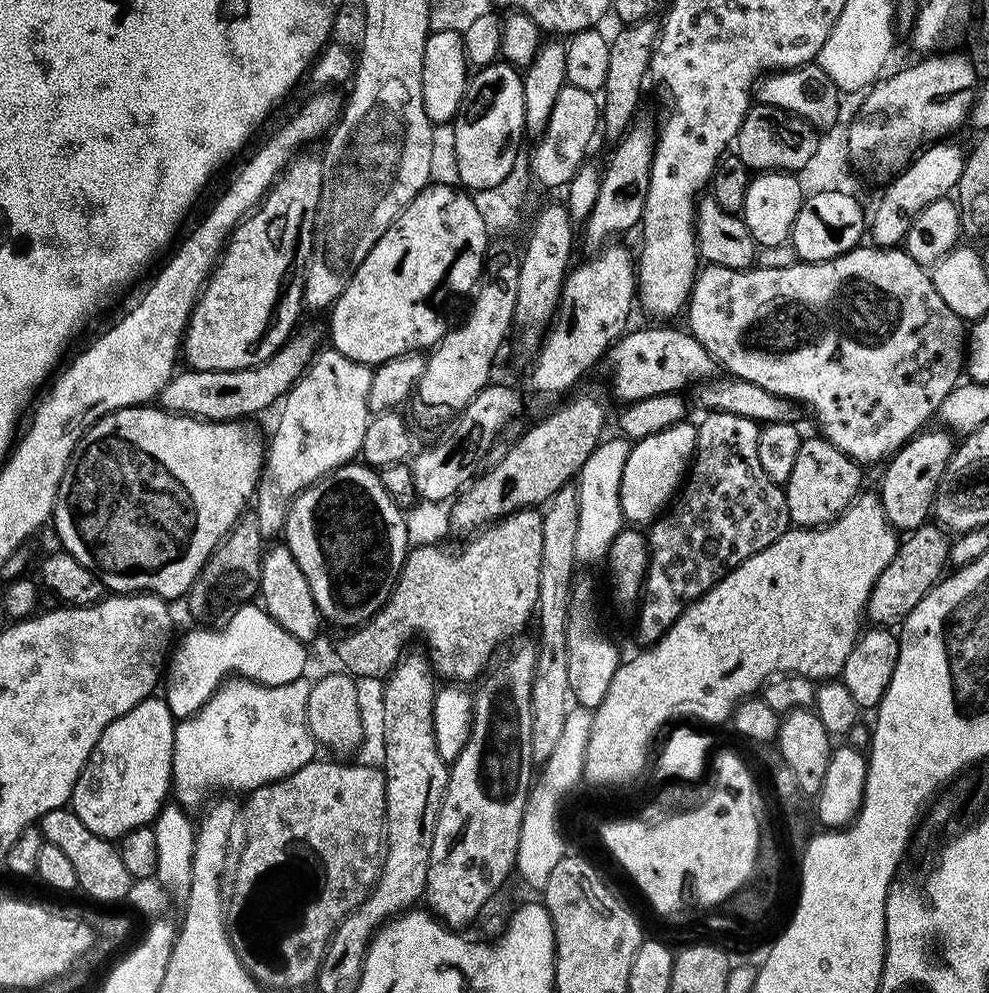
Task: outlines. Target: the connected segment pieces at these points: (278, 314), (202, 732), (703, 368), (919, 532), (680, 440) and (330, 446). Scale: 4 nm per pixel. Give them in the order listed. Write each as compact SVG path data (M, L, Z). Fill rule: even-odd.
M301 153L297 155L287 165L286 169L279 175L276 183L272 185L269 193L260 203L258 208L248 215L245 220L240 222L230 235L225 248L215 266L214 275L208 280L204 289L195 303L195 308L190 314L190 319L183 336L182 356L196 370L218 370L219 372L233 372L239 368L254 368L271 358L277 347L284 343L293 335L292 323L300 316L302 311L303 287L305 279L305 269L307 269L312 256L314 245L314 230L316 228L317 210L319 208L321 196L321 184L323 182L323 170L321 159L315 154Z
M228 678L220 685L211 698L201 706L196 715L181 719L176 725L176 738L172 741L172 783L174 785L174 796L181 805L196 804L204 795L207 794L208 788L241 788L244 794L251 793L253 790L261 788L263 784L273 784L275 780L284 780L290 774L294 774L302 766L311 764L317 759L318 741L312 735L312 731L308 728L308 699L310 698L310 690L312 684L307 679L301 678L290 682L288 685L274 685L268 687L264 684L258 684L255 680L243 678Z
M642 328L640 330L631 329L623 333L605 352L604 362L614 366L612 374L615 384L622 390L627 390L626 394L630 400L637 400L646 397L653 397L660 394L675 393L680 387L692 380L711 379L714 370L718 365L710 353L692 334L685 329L676 330L674 328Z
M925 522L903 539L903 542L899 545L899 549L895 554L895 557L877 578L868 599L866 616L867 619L869 616L869 618L874 621L871 623L892 624L888 622L892 622L894 620L896 620L896 622L901 621L912 611L914 606L918 604L929 589L941 579L941 576L945 571L943 568L946 568L948 564L950 540L949 537L946 538L945 534L938 527L940 526L937 523Z
M688 423L670 425L658 433L637 439L631 445L622 472L619 497L620 511L629 525L651 525L669 507L668 499L675 494L680 479L685 479L696 454L697 425Z
M317 351L308 369L293 384L288 395L283 397L284 409L280 412L280 421L272 432L272 441L269 439L266 444L264 468L260 472L260 483L254 497L254 516L268 538L279 537L283 533L288 506L299 492L305 492L315 480L321 480L327 472L333 472L344 464L351 464L361 455L360 447L366 438L370 419L368 395L373 369L367 364L359 364L358 361L344 357L341 352L324 351Z

